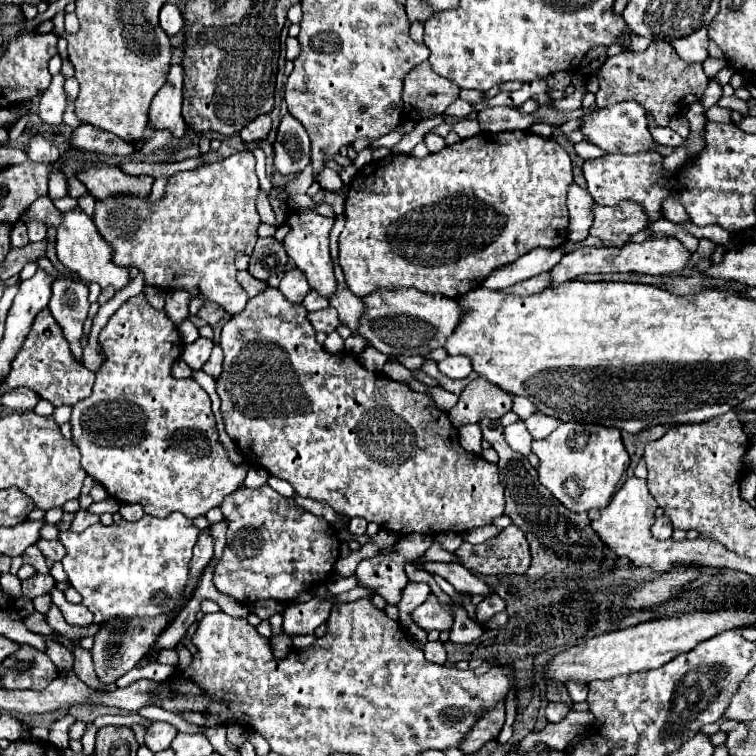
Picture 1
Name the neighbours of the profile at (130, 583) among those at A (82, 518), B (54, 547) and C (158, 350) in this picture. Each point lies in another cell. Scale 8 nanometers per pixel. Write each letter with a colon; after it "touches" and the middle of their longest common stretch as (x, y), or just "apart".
A: touches (84, 529)
B: touches (64, 548)
C: touches (169, 514)

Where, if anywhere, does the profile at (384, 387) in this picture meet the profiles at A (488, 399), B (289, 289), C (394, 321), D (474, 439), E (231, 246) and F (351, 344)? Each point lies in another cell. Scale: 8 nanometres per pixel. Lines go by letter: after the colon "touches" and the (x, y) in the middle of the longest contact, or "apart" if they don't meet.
A: touches (451, 421)
B: touches (287, 299)
C: apart
D: touches (464, 447)
E: touches (241, 310)
F: touches (351, 353)

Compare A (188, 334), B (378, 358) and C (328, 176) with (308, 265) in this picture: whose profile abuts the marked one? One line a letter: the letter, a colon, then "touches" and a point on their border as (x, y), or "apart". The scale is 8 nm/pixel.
A: apart
B: apart
C: apart

